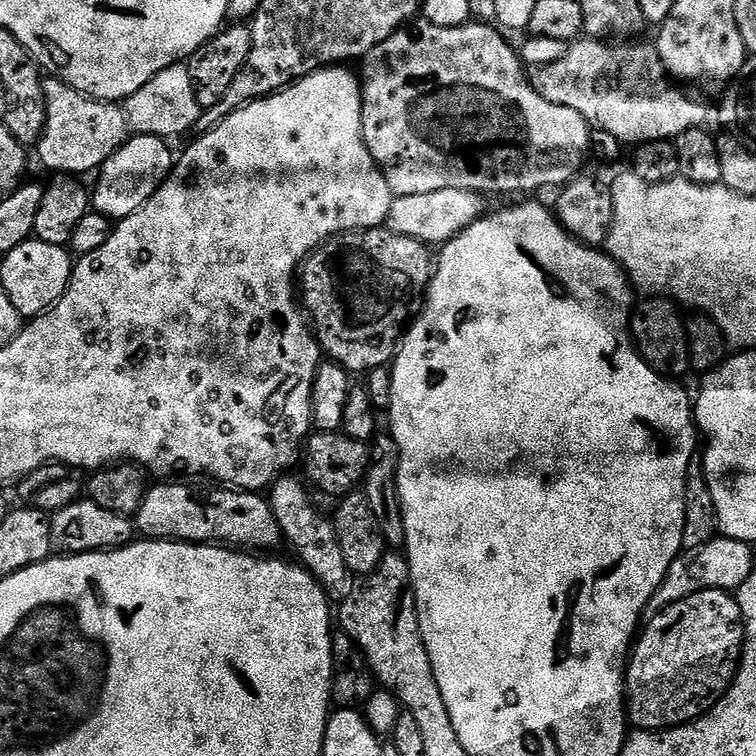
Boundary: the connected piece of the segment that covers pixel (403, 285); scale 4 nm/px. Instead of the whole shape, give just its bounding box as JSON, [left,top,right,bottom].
[298,226,434,374]

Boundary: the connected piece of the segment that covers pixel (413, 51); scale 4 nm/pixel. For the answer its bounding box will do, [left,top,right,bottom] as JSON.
[362,22,590,197]

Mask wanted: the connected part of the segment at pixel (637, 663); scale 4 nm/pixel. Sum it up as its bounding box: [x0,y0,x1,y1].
[626,588,744,730]

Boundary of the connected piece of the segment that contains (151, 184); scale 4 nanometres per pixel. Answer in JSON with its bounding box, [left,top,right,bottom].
[90,135,174,221]

